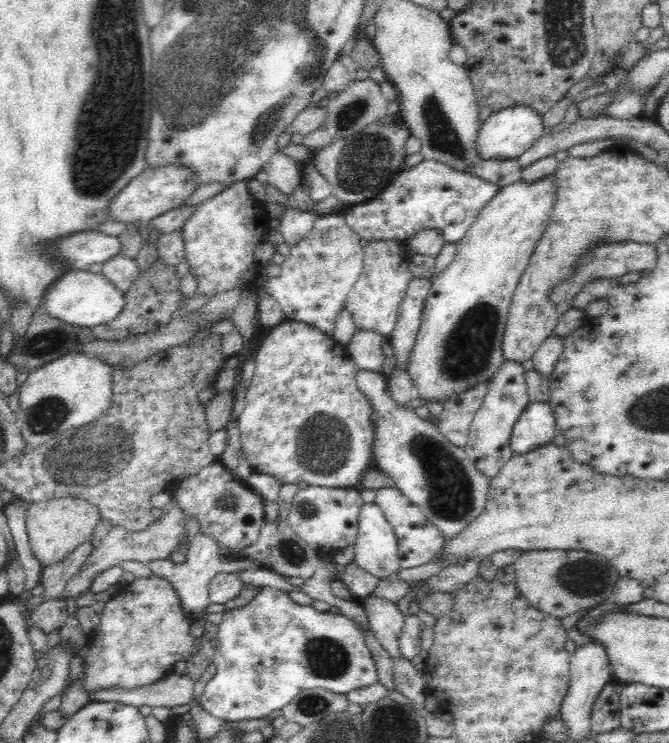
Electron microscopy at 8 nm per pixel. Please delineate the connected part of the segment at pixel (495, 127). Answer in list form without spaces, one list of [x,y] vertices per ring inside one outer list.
[[[517,104],[502,110],[494,111],[480,127],[478,134],[478,153],[482,160],[514,159],[521,156],[546,133],[543,114],[526,104]]]

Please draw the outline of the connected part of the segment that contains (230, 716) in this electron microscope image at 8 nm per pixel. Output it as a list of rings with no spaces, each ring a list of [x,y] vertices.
[[[259,587],[248,604],[224,612],[218,627],[213,660],[216,674],[208,680],[199,703],[214,719],[224,722],[267,719],[304,690],[324,689],[336,694],[346,694],[379,682],[376,662],[367,644],[368,631],[362,629],[356,619],[342,612],[321,612],[311,605],[298,604],[280,589]]]

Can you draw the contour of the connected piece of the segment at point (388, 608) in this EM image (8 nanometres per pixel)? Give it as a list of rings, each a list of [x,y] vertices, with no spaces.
[[[375,596],[364,597],[360,604],[364,607],[369,628],[376,641],[380,642],[380,647],[393,661],[404,659],[399,639],[405,615],[398,610],[398,606]]]

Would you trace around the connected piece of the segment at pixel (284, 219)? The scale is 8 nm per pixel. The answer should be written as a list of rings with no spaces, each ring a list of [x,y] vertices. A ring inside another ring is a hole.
[[[286,207],[282,212],[279,220],[280,227],[277,234],[281,239],[288,243],[291,248],[300,240],[308,237],[312,231],[318,216],[310,210],[302,210]]]

